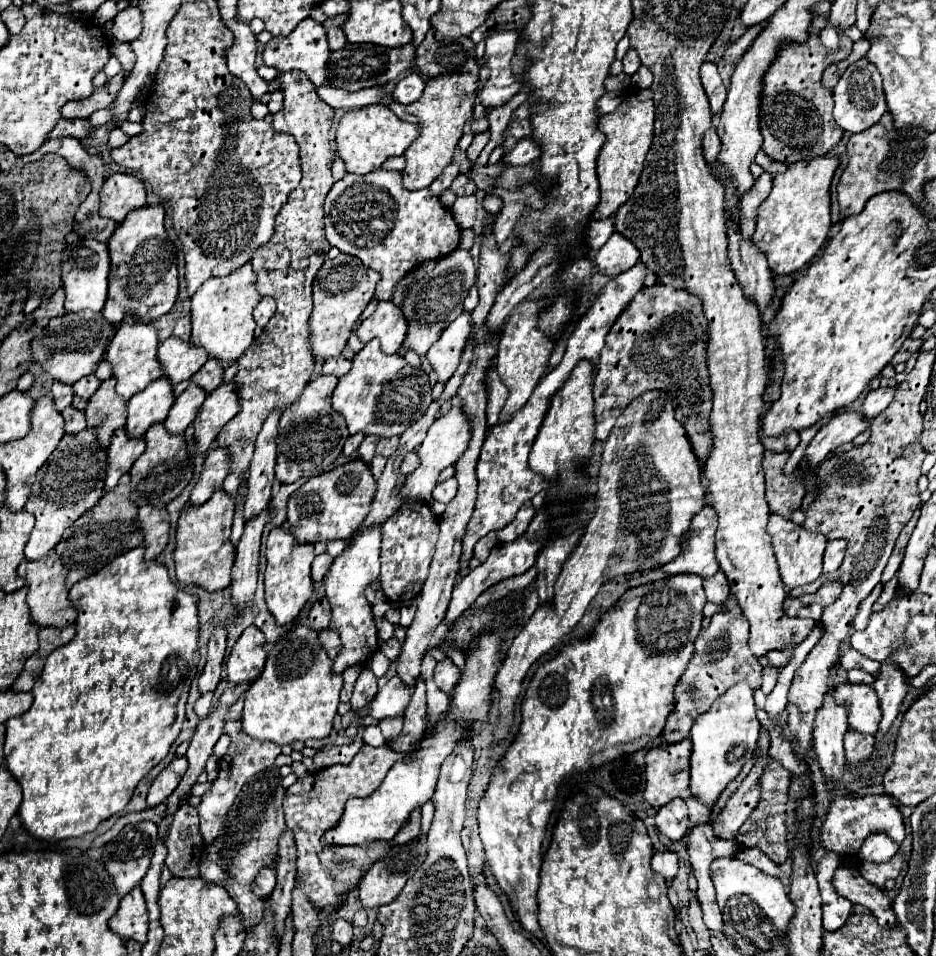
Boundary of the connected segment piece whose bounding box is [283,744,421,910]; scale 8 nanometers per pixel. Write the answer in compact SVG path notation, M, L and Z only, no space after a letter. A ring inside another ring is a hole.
M367 746L357 752L351 764L335 764L329 766L321 772L315 774L315 786L313 790L299 794L299 796L287 796L283 800L283 810L285 810L285 822L287 828L293 830L295 834L295 844L297 844L297 888L301 888L313 902L317 910L321 910L327 904L339 904L343 894L353 892L361 876L369 870L369 864L377 862L377 858L383 858L391 846L395 844L405 844L411 842L413 838L419 836L419 826L421 826L421 810L415 810L409 818L409 822L403 826L403 830L393 838L393 842L373 842L373 846L363 846L363 848L353 848L353 846L339 846L339 848L325 848L321 846L321 836L325 830L337 824L337 820L343 814L345 802L351 796L369 796L385 778L389 768L397 762L407 758L407 754L395 752L387 746Z

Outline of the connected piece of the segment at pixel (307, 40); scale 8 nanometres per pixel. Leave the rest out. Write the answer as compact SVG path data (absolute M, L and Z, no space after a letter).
M307 18L305 22L301 22L297 26L297 30L293 30L293 34L283 36L283 38L271 38L265 44L263 50L263 62L279 72L285 70L301 70L307 74L307 78L315 84L315 86L327 86L329 78L327 78L327 64L329 64L329 44L327 44L327 32L325 28L315 22L313 18Z

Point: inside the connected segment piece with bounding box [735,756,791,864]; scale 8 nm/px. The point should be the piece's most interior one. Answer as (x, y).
(765, 830)

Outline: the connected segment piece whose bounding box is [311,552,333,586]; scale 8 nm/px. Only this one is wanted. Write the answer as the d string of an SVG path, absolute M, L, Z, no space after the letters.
M325 552L325 554L321 554L321 556L317 556L315 560L313 560L313 582L315 582L315 586L319 586L321 584L321 580L323 580L323 576L325 576L325 572L329 570L329 566L331 566L331 562L333 562L333 558Z

